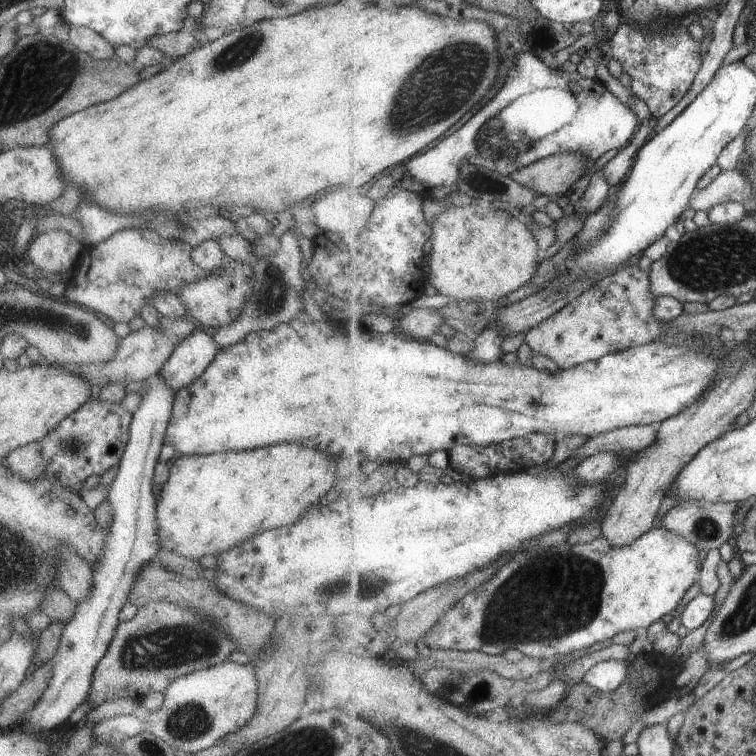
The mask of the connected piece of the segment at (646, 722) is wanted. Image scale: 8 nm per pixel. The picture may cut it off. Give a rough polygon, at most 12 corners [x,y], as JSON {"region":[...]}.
{"region":[[693,691],[679,700],[673,696],[647,709],[621,738],[637,742],[643,730],[690,708],[698,698]]}

